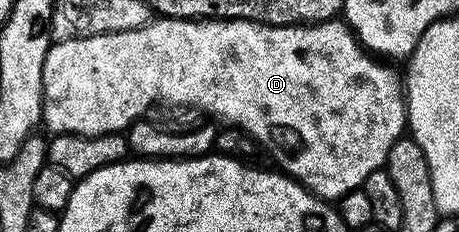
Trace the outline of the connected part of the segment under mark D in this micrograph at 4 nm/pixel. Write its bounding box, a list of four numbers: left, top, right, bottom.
[43,18,407,202]

